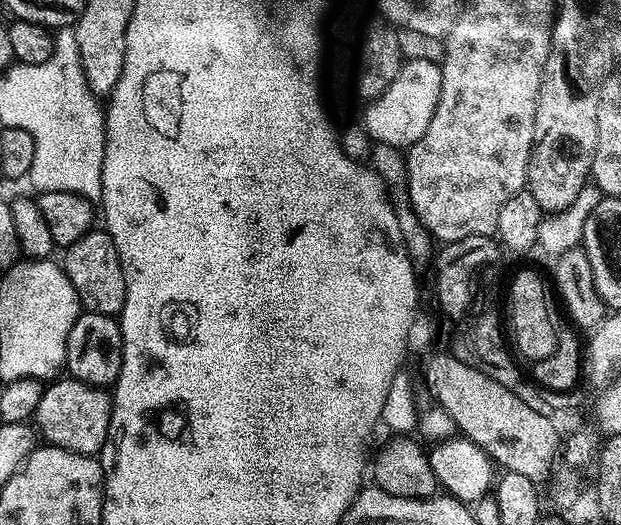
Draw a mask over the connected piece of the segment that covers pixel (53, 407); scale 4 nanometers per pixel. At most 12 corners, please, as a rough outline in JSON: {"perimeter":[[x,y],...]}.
{"perimeter":[[64,375],[45,388],[34,425],[49,445],[96,455],[112,395]]}

